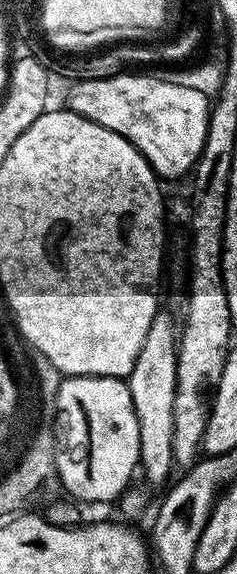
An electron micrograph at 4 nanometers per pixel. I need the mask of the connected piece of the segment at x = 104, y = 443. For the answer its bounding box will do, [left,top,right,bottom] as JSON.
[54,375,140,504]

